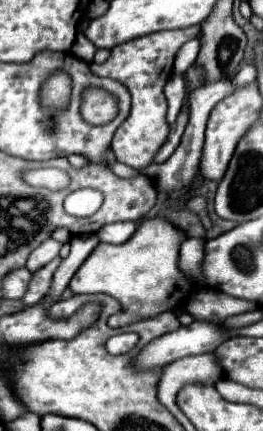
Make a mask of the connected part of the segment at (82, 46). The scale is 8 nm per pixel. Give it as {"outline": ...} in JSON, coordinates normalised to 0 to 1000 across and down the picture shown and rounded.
{"outline":[[[300,79],[293,84],[293,93],[285,93],[285,102],[278,102],[278,111],[270,111],[270,121],[293,130],[293,135],[308,135],[308,139],[323,139],[323,144],[346,144],[354,139],[354,125],[361,125],[361,107],[316,84],[316,79]]]}

